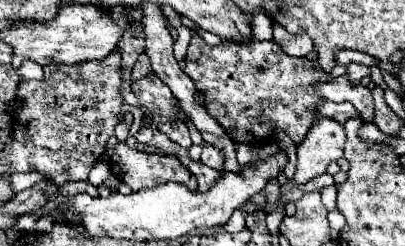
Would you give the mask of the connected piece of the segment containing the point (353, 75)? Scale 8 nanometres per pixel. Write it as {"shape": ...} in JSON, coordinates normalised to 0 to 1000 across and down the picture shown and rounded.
{"shape":[[[859,256],[859,264],[854,264],[854,313],[859,313],[864,346],[884,346],[889,321],[894,321],[899,305],[909,305],[909,297],[914,297],[914,280],[909,280],[904,264],[889,256]]]}

